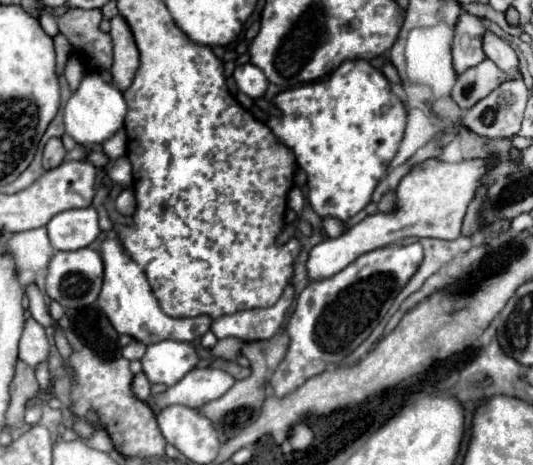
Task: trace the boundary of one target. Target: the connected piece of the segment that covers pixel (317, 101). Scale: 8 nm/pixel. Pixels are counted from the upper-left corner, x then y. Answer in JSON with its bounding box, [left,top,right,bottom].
[267,60,407,220]

